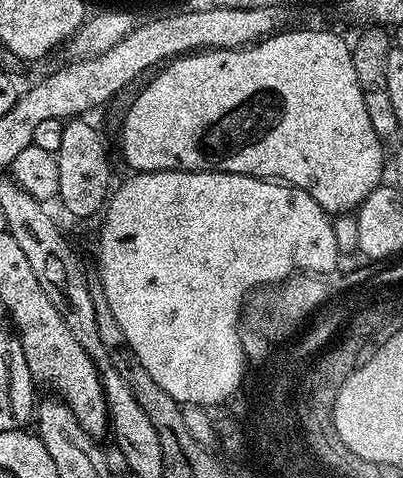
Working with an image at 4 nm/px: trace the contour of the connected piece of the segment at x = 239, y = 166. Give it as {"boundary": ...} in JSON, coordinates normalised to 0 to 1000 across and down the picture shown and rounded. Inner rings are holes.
{"boundary":[[[725,61],[680,69],[613,103],[511,103],[427,121],[397,146],[402,153],[323,215],[310,236],[310,255],[300,262],[300,320],[323,345],[323,356],[342,362],[402,362],[437,354],[452,354],[459,362],[591,362],[605,370],[685,374],[730,387],[734,395],[762,400],[762,408],[772,408],[772,416],[782,416],[782,425],[792,425],[792,433],[801,433],[819,450],[856,450],[893,431],[908,408],[948,385],[955,312],[945,305],[953,303],[950,289],[931,282],[931,266],[921,266],[911,224],[901,218],[901,190],[891,190],[891,165],[881,165],[868,88],[856,88],[836,69],[811,69],[801,61]]]}

